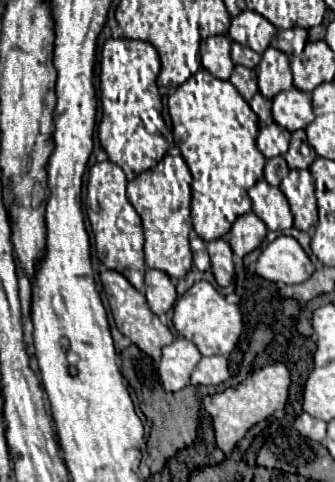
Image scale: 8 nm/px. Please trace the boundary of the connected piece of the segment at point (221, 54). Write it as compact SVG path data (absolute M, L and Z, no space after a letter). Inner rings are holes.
M214 35L200 43L202 65L218 79L228 79L234 71L234 63L230 59L230 39L226 35Z

